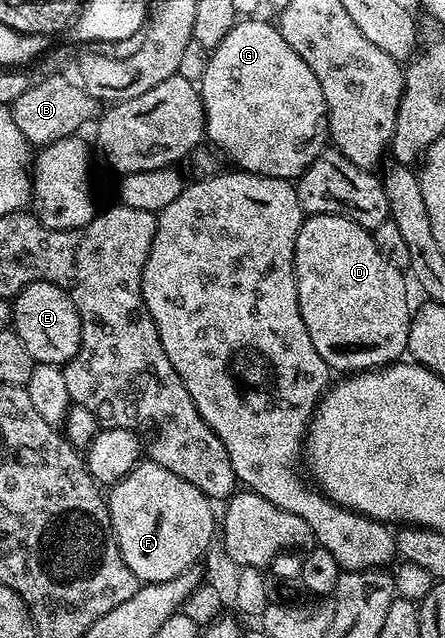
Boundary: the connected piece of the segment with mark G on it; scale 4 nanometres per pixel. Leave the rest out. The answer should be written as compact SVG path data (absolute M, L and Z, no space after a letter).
M240 19L233 26L233 30L229 30L229 34L225 34L222 42L211 52L209 66L205 70L201 81L203 113L205 114L205 122L207 123L205 136L224 157L227 155L235 163L232 165L236 169L245 172L256 172L259 176L272 176L273 178L294 181L296 178L302 176L303 171L328 147L327 103L325 102L325 94L317 82L317 74L313 74L313 70L309 70L309 66L303 61L301 54L297 54L297 50L293 50L293 46L289 46L289 42L285 42L285 38L281 35L278 27L274 23L266 24L265 21L259 19Z

